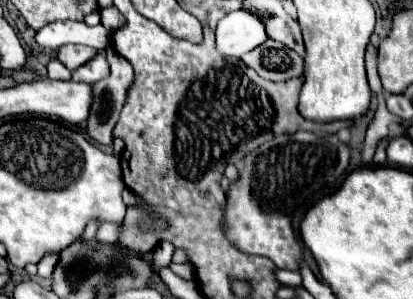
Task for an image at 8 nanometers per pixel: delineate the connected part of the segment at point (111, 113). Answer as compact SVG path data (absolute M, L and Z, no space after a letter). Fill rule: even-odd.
M108 47L105 54L110 66L110 75L106 79L102 79L100 97L98 97L98 103L92 103L86 131L98 143L110 145L112 129L114 129L120 109L124 105L126 91L134 79L134 75L132 75L134 71L132 71L132 65L128 61L124 61L124 57L120 57L112 47Z

